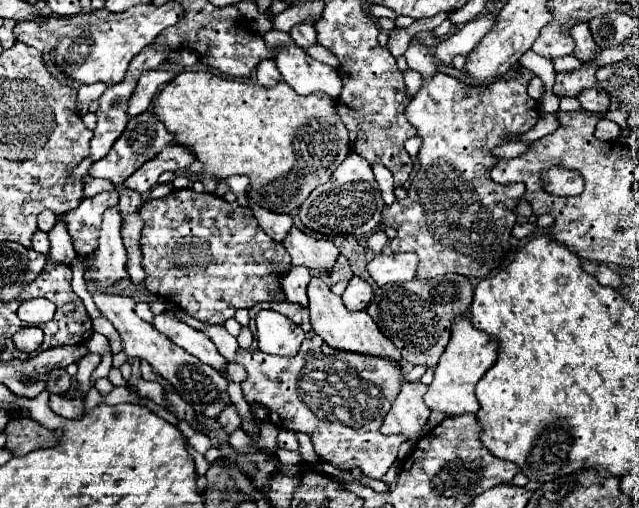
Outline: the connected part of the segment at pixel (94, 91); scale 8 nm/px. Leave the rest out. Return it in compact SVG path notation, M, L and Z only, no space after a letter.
M106 83L80 85L80 89L78 89L78 103L76 103L78 111L80 111L80 113L88 113L88 105L90 105L90 101L98 99L106 89L108 89L108 85L106 85Z

